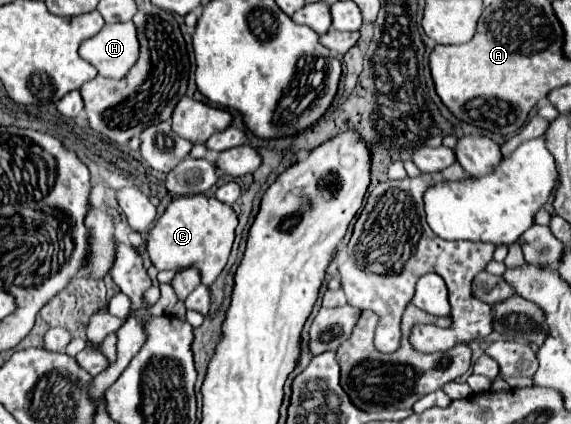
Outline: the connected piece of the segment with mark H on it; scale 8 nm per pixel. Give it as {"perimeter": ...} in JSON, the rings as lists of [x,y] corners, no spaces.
{"perimeter":[[[132,21],[104,25],[100,33],[80,45],[80,57],[90,61],[102,77],[122,79],[138,59],[138,39]]]}

